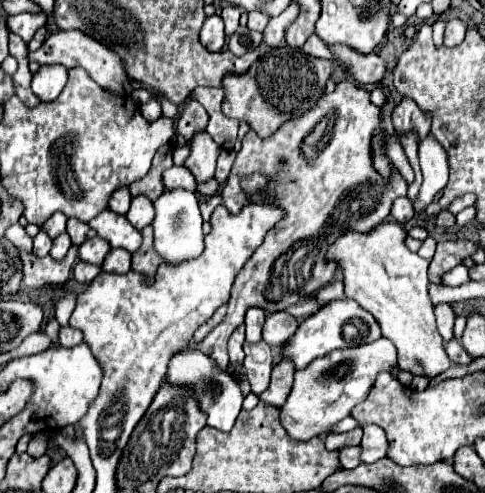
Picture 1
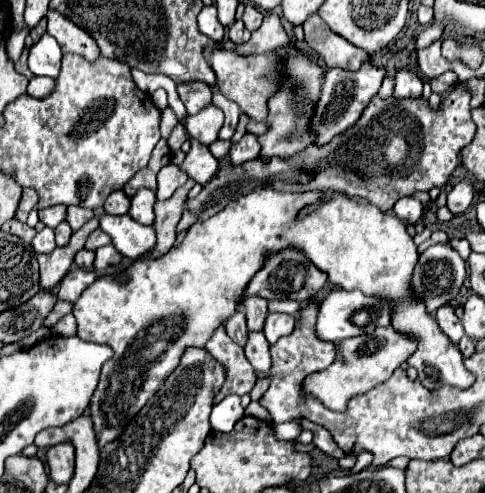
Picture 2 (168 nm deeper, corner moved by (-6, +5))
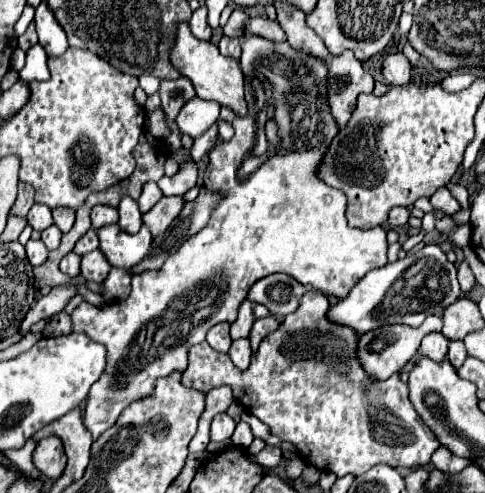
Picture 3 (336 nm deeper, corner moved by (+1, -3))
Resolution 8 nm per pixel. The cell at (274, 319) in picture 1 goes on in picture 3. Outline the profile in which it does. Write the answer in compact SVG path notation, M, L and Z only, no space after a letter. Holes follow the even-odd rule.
M267 316L267 318L259 318L259 320L255 320L255 324L253 324L253 328L251 328L251 334L249 334L251 350L257 352L259 342L261 342L269 332L273 332L273 330L277 330L277 328L279 328L279 322L277 322L275 316Z

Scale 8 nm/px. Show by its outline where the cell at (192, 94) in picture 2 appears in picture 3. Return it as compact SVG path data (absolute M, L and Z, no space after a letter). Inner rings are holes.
M177 78L177 80L163 80L159 96L161 96L161 108L167 112L167 116L175 118L185 100L191 100L197 94L189 78Z

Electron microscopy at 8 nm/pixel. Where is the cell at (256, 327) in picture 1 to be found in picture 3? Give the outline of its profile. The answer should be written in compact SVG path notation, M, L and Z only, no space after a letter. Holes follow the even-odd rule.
M245 300L239 306L239 318L231 324L231 338L233 340L237 340L237 338L249 338L253 320L255 320L255 316L253 316L253 302Z

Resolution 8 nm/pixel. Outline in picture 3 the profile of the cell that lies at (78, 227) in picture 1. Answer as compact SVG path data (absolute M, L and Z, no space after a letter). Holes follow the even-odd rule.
M55 208L53 210L53 220L55 220L55 226L59 226L59 230L65 234L75 224L75 210L71 210L71 208Z

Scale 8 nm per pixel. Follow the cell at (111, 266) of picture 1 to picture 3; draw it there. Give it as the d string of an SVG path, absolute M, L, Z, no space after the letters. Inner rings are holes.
M95 250L95 252L85 254L83 260L81 260L81 276L87 282L101 284L107 278L109 270L111 270L111 264L107 262L107 258L103 256L101 250Z

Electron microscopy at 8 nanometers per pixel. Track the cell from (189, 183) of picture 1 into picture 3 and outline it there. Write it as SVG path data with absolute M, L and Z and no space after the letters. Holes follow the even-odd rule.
M155 182L145 184L143 186L143 194L139 198L139 210L141 212L149 212L161 198L163 198L163 192L161 192L161 188L157 188Z

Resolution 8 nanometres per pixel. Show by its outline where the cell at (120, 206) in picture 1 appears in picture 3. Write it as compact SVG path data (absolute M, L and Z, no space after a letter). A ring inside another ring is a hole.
M95 206L91 210L91 222L93 222L93 228L115 224L117 222L117 208L111 208L111 206Z

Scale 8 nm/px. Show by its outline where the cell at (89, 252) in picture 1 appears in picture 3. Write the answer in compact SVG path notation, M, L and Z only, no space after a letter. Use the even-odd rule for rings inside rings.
M91 228L83 238L79 238L79 242L75 244L75 250L73 252L77 252L79 256L83 256L83 254L87 254L87 252L93 252L93 250L97 250L99 248L99 240L97 240L97 230L95 228Z

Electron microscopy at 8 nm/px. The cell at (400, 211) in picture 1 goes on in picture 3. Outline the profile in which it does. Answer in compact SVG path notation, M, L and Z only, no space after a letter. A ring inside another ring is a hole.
M393 208L391 212L389 212L389 226L391 228L403 228L405 224L407 224L407 220L409 220L409 210L407 208Z

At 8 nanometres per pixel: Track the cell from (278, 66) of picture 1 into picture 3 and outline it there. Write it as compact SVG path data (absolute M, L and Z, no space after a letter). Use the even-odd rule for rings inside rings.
M179 24L179 28L177 28L177 40L175 40L175 46L171 50L171 62L183 76L187 76L193 82L199 98L215 100L221 106L231 108L237 116L247 114L247 102L245 102L245 90L243 90L245 78L241 76L239 62L229 58L229 56L223 56L213 42L197 40L191 34L189 24Z

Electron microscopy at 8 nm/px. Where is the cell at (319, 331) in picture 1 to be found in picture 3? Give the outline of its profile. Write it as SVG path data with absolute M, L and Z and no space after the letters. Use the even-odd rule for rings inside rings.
M427 244L413 256L405 256L403 260L365 274L365 278L351 288L345 300L339 300L329 308L327 318L337 326L351 328L355 334L365 334L385 324L419 326L427 316L441 314L457 298L459 282L455 264L447 260L447 254L437 244ZM377 310L383 310L383 314Z

